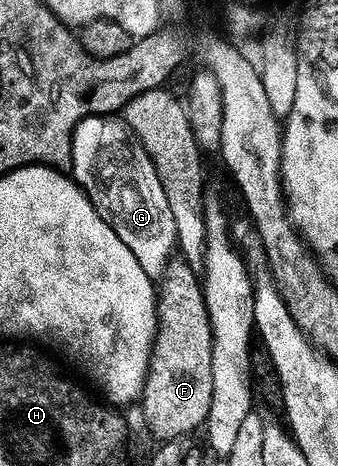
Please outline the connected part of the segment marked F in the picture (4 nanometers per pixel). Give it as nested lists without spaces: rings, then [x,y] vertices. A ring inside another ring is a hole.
[[[183,260],[163,267],[164,279],[158,282],[156,295],[156,331],[152,340],[152,355],[148,358],[148,374],[144,378],[144,390],[140,393],[138,407],[144,413],[144,422],[156,440],[182,438],[191,435],[205,425],[210,410],[211,392],[211,322],[201,291],[198,274]]]

